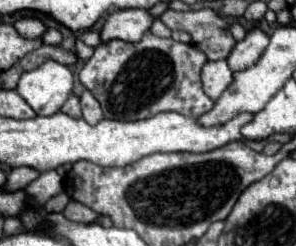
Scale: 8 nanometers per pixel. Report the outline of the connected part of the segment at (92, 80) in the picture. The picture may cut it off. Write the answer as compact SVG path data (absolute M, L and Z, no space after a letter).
M147 31L139 43L101 43L79 71L79 81L99 101L105 119L139 121L163 111L201 117L215 105L215 101L203 93L201 85L201 69L205 63L207 55L195 49L195 45L161 39Z

